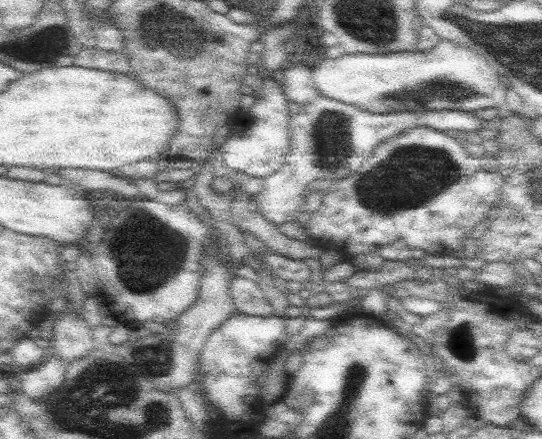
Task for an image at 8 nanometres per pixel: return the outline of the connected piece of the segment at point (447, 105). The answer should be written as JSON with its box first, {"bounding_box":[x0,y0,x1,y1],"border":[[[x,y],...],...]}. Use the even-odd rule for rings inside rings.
{"bounding_box":[312,39,508,114],"border":[[[442,39],[428,52],[358,53],[335,59],[319,56],[312,70],[313,82],[322,95],[383,114],[406,111],[410,105],[418,112],[500,107],[508,89],[508,83],[502,83],[505,79],[485,57],[468,46]]]}

